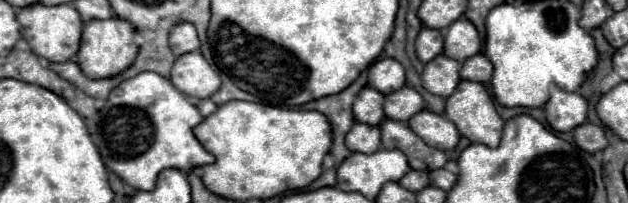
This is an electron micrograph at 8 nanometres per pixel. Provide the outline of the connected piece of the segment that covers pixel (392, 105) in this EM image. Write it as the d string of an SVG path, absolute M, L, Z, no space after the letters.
M401 87L391 95L385 95L385 115L393 121L409 121L411 115L423 109L423 97L413 87Z

